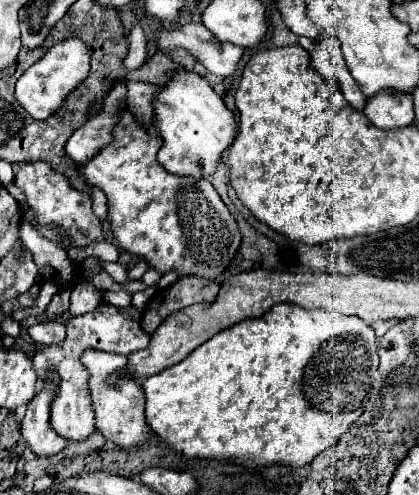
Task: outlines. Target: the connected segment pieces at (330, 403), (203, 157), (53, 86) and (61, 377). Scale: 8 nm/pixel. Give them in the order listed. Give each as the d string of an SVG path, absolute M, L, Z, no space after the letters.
M278 303L270 311L266 311L258 319L246 319L242 323L236 323L220 333L216 333L212 339L208 339L204 345L200 345L196 351L192 351L184 361L178 365L172 365L164 369L162 373L156 373L148 377L142 383L144 395L146 395L146 423L162 441L166 441L172 449L188 455L188 457L206 457L206 459L230 459L236 463L258 463L258 465L270 465L270 463L284 463L292 467L300 467L310 463L318 453L322 453L326 447L334 445L342 433L348 431L350 423L356 421L364 409L370 403L370 395L374 393L372 387L372 375L378 369L378 353L376 353L376 335L374 329L364 323L362 319L340 315L336 311L322 311L322 309L304 309L290 303Z
M180 71L168 81L154 99L154 119L164 139L158 151L160 165L180 177L208 179L216 173L222 153L230 147L236 135L236 121L232 111L226 109L224 101L214 93L208 81L196 73Z
M68 38L54 43L38 63L34 63L16 81L16 101L34 119L50 117L64 103L66 95L83 82L90 71L90 55L86 45L79 38Z
M100 303L94 311L84 313L84 315L72 315L70 311L66 311L54 317L52 321L62 323L66 327L66 339L58 345L36 345L32 365L42 381L46 381L50 371L58 375L58 389L50 407L52 429L58 435L62 435L66 441L84 441L96 431L96 425L94 425L92 397L88 391L88 371L84 371L82 363L78 367L82 353L88 349L94 349L94 351L128 355L128 353L148 347L150 335L140 327L140 321L132 319L130 315L122 313L120 307L110 305L110 303Z

